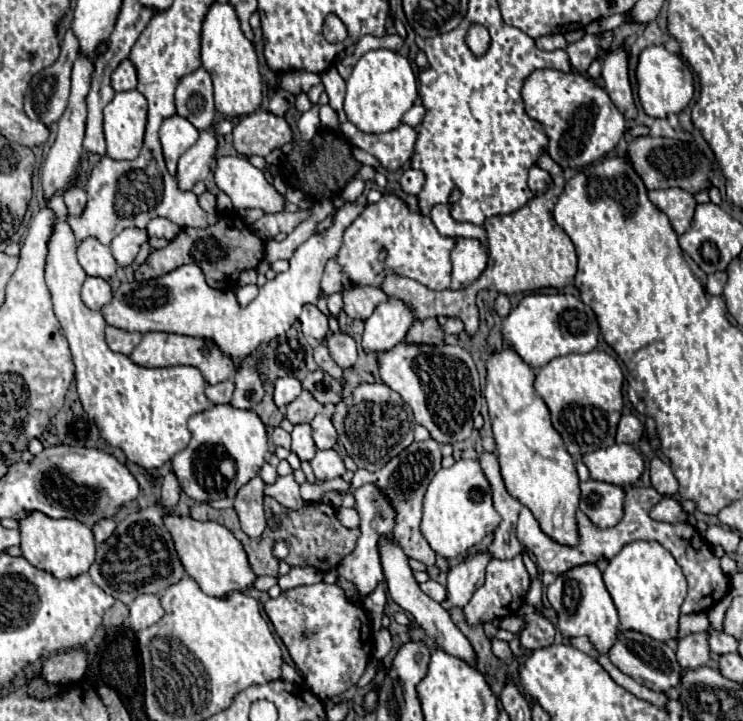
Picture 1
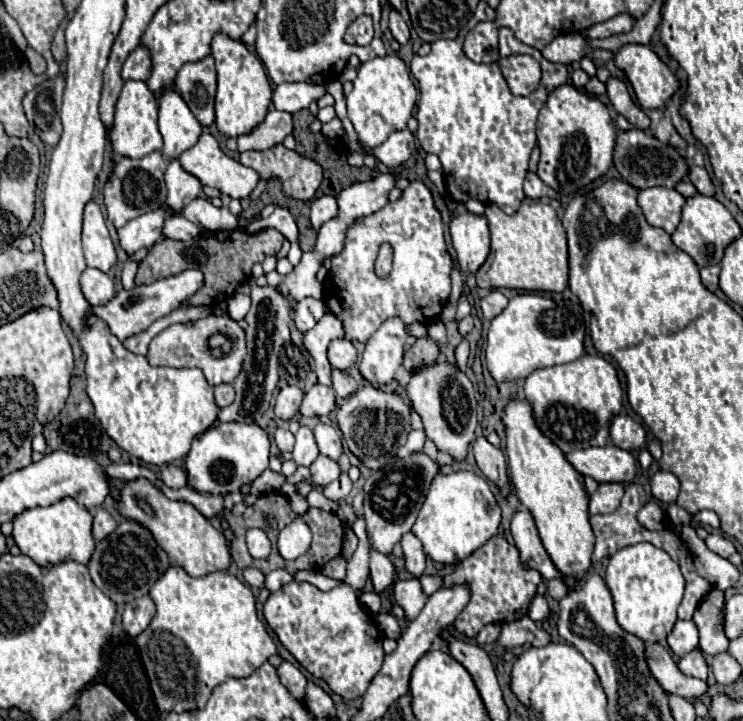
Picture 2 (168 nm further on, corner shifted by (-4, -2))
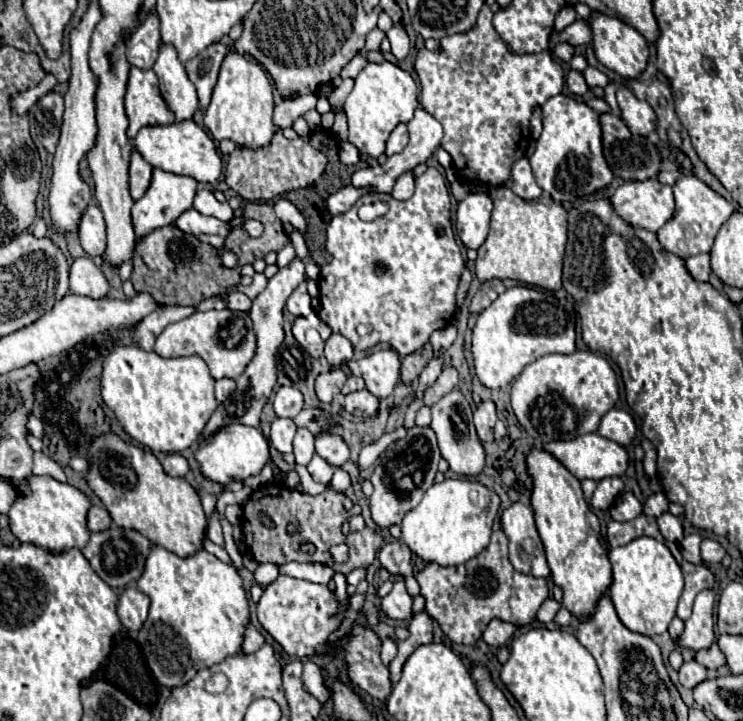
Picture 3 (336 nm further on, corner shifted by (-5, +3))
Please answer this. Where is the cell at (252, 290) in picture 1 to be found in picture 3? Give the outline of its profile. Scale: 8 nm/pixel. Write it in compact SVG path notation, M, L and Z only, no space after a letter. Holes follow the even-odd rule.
M234 291L226 297L226 307L232 311L250 311L250 305L252 305L252 301L240 291Z

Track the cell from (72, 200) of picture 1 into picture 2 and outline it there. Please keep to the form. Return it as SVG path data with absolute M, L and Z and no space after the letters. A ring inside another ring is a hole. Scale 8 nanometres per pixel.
M93 200L85 204L83 212L83 254L87 266L101 272L109 272L109 268L117 262L117 252L105 226L105 218Z

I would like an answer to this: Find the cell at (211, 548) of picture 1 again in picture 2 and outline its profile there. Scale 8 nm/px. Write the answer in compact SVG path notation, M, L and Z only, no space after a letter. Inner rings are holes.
M139 478L135 482L129 482L123 488L123 492L119 494L117 508L123 516L127 516L127 518L143 524L147 530L151 530L151 534L155 536L155 540L159 540L159 544L171 556L171 560L175 564L179 564L189 576L201 578L211 572L229 570L229 564L231 564L229 540L191 504L173 502L151 482Z

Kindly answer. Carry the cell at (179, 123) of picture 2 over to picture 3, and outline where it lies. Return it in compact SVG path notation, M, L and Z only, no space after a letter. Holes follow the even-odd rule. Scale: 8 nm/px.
M160 43L160 55L152 69L160 79L160 91L176 115L176 121L192 119L194 111L198 109L198 97L192 81L184 71L184 63L178 59L176 47L170 43Z

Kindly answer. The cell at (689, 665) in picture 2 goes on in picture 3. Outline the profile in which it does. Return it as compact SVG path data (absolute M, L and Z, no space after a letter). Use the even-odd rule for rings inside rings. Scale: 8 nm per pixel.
M688 661L680 667L680 683L686 689L694 689L698 683L702 683L706 679L706 667L700 667L700 663L696 661Z

